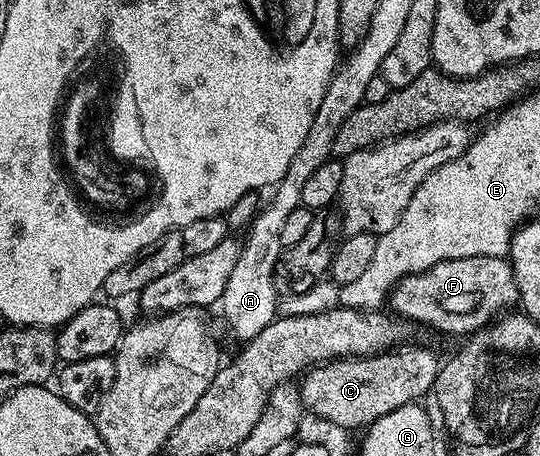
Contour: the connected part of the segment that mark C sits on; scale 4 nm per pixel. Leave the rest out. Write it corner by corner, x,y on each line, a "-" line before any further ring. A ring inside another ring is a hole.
409,347
378,356
330,360
308,369
299,384
304,411
314,412
341,428
364,429
383,418
383,414
420,401
420,396
428,397
437,377
439,359
429,348

